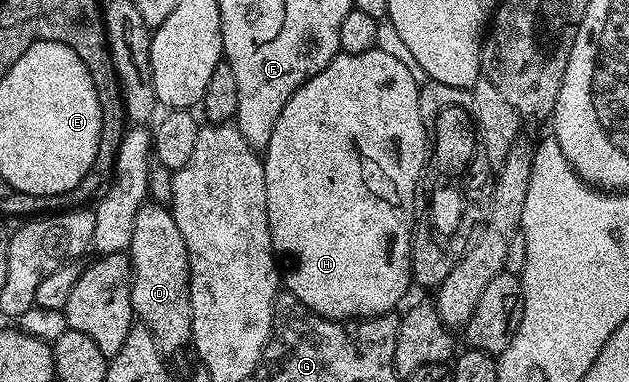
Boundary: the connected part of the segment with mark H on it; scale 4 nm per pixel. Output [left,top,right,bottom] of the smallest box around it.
[262,47,429,320]

